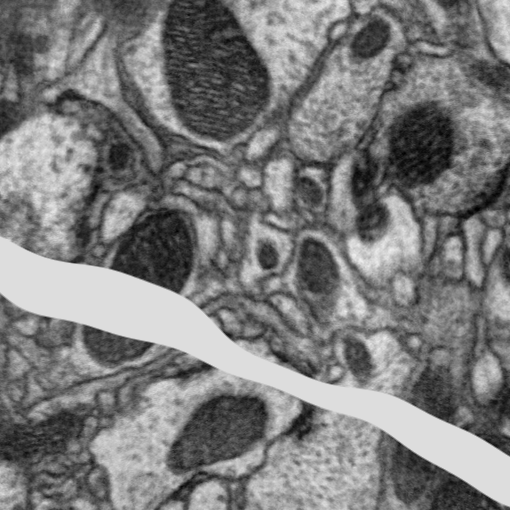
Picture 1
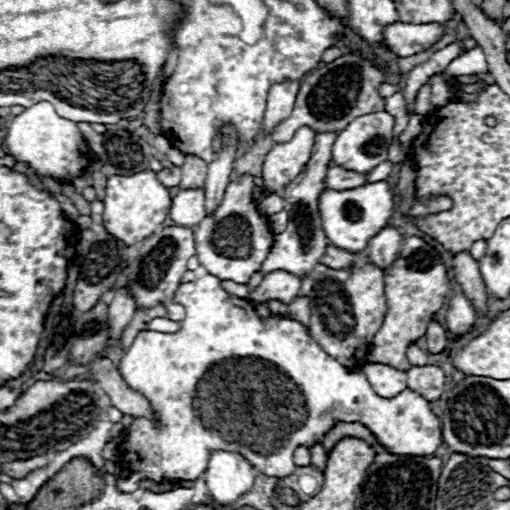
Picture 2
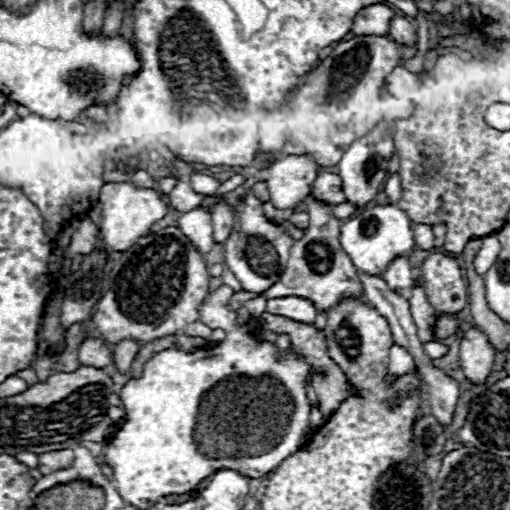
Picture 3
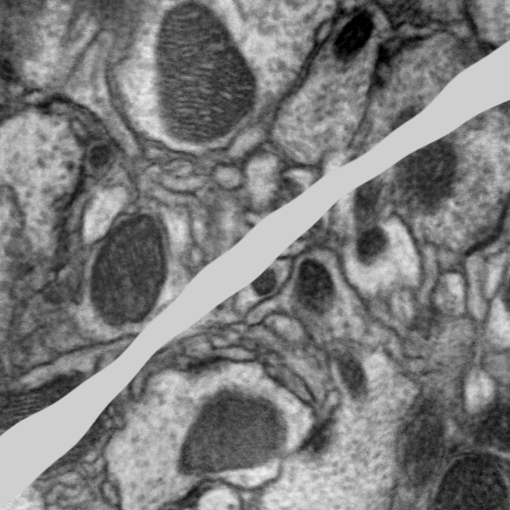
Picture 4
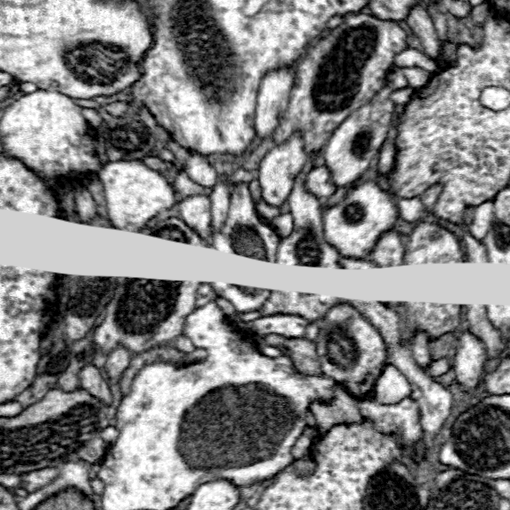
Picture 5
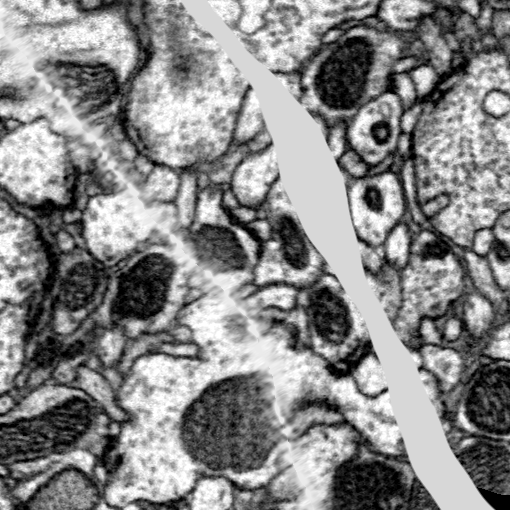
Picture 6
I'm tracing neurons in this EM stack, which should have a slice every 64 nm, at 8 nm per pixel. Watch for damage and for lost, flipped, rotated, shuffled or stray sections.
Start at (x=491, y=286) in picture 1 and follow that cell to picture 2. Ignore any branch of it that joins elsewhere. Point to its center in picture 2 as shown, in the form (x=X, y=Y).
(x=501, y=264)

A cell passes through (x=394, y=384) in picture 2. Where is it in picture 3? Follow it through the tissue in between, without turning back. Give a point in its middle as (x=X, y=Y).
(x=401, y=364)

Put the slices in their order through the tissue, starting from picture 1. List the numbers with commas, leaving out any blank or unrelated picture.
1, 4, 3, 5, 6, 2

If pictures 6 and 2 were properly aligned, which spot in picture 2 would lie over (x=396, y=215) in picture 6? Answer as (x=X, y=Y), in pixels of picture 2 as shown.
(x=382, y=228)

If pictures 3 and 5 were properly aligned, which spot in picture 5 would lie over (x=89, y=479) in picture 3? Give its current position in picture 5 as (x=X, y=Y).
(x=78, y=500)

